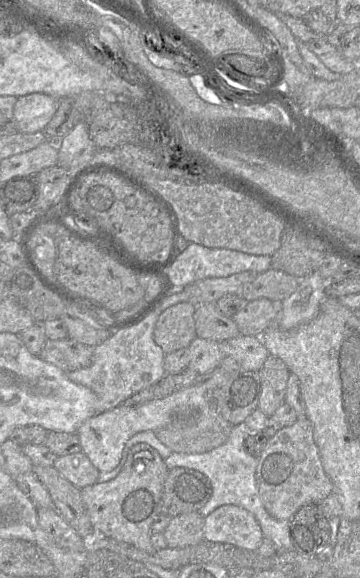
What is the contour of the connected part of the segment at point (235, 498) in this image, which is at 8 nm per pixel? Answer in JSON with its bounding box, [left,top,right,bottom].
[96,423,294,552]

